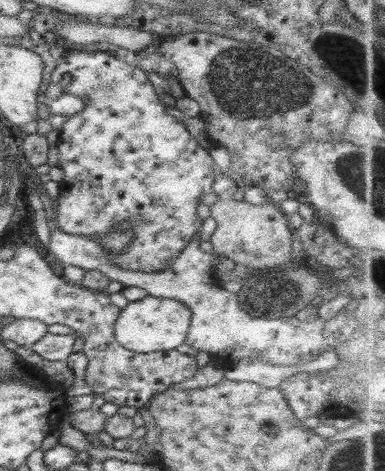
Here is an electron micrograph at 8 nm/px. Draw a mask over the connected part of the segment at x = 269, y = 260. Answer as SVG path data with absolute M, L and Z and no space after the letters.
M233 198L222 199L215 202L210 207L211 217L216 220L217 227L209 239L212 248L218 253L226 254L232 258L239 267L246 266L254 269L287 267L294 257L292 252L292 239L295 236L293 229L288 224L288 215L282 212L279 205L264 204L252 205L246 200L236 200Z

